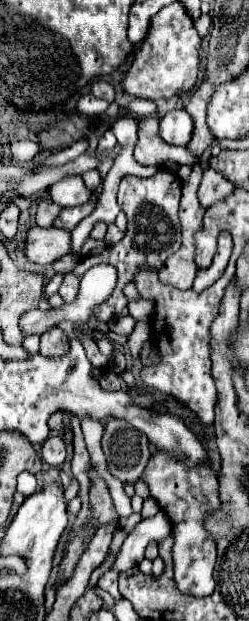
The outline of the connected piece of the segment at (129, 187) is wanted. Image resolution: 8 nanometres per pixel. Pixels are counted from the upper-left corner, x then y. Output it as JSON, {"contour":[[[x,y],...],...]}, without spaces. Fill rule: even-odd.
{"contour":[[[159,169],[153,177],[149,179],[139,179],[139,177],[125,177],[119,185],[119,193],[117,193],[117,203],[121,207],[121,211],[127,215],[127,231],[125,237],[117,243],[117,245],[109,245],[103,253],[99,255],[87,255],[81,257],[77,267],[65,275],[63,285],[59,289],[59,295],[65,301],[71,301],[76,298],[79,293],[79,283],[81,277],[87,269],[91,269],[93,265],[99,263],[109,263],[118,271],[119,279],[117,279],[117,287],[111,293],[111,297],[95,307],[93,317],[101,323],[109,323],[115,317],[121,317],[125,313],[127,307],[127,299],[123,295],[123,287],[127,283],[131,283],[137,274],[139,263],[147,263],[153,267],[161,267],[161,263],[173,255],[179,247],[181,247],[181,221],[179,221],[179,195],[181,195],[181,179],[177,177],[177,173],[169,171],[169,169]]]}

